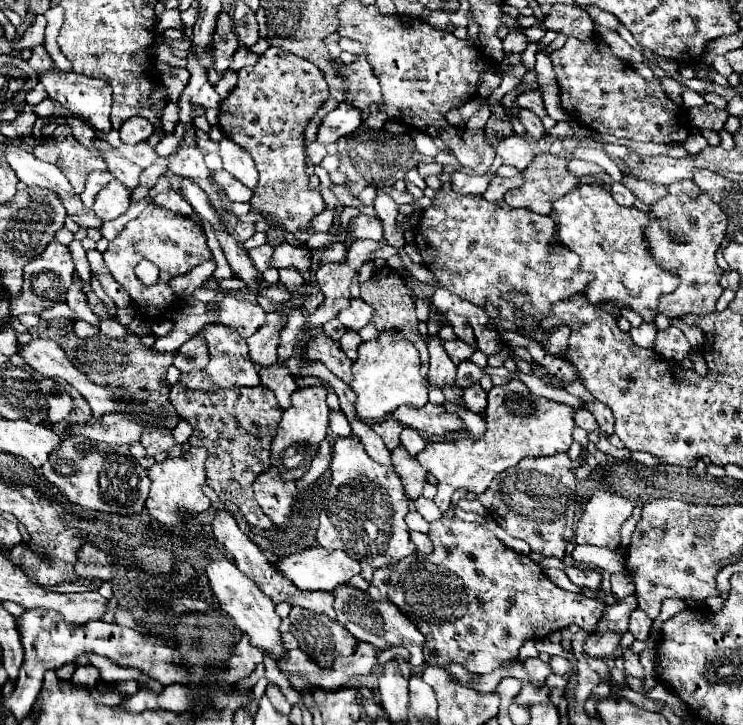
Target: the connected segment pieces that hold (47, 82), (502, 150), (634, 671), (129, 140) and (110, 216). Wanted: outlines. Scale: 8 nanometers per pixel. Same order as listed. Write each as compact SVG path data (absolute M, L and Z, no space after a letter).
M51 72L39 78L41 84L47 88L47 94L51 100L63 104L73 116L79 116L91 126L95 126L101 132L111 132L111 104L113 104L113 90L105 80L93 80L75 72Z
M513 134L511 138L505 138L495 150L503 158L505 164L515 166L517 170L525 170L531 164L531 160L535 158L535 152L531 150L529 142L517 134Z
M629 648L623 652L623 660L625 660L625 670L627 670L631 676L643 678L643 666L639 664L639 658L637 658Z
M133 116L133 118L129 118L129 122L125 122L125 126L119 130L119 134L121 134L121 140L125 144L137 144L137 142L149 140L153 130L155 128L147 118Z
M113 180L105 190L101 190L101 194L95 198L93 204L93 212L101 218L101 220L115 220L121 214L127 212L127 208L131 206L131 198L129 192L125 192L125 186L121 186L121 182Z

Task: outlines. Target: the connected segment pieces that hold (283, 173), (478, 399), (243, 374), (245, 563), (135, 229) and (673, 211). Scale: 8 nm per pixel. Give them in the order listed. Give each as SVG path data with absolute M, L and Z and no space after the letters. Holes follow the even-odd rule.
M273 46L265 54L261 54L257 64L245 66L237 74L239 74L239 82L237 82L235 90L219 106L219 128L223 130L223 134L229 140L239 144L253 156L257 170L261 172L259 184L255 188L255 196L251 198L253 210L267 214L267 220L273 224L275 222L283 224L283 228L273 228L267 232L269 242L275 238L283 238L285 232L293 232L301 242L307 242L307 238L313 234L313 230L309 230L309 232L303 232L303 230L311 224L313 216L323 212L323 198L317 190L309 190L309 178L305 174L307 164L305 164L303 130L305 130L307 122L317 114L317 110L329 98L329 88L327 88L325 76L313 62L309 62L297 54L277 50Z
M479 382L463 390L463 400L465 400L465 404L467 404L467 408L469 408L471 412L481 414L481 412L485 412L485 408L487 408L487 392L481 388Z
M207 324L201 332L207 338L211 362L203 372L195 372L195 374L185 372L181 376L181 384L189 386L191 390L223 390L223 388L233 388L233 386L257 386L257 384L261 384L259 374L253 368L253 362L249 360L245 340L237 338L237 334L233 334L233 330L225 330L225 326L221 326L221 324Z
M219 512L219 514L215 514L211 526L213 526L213 536L215 536L215 540L223 545L233 558L235 558L237 568L239 568L247 578L251 578L251 580L259 586L259 590L261 590L263 594L267 594L269 598L273 598L275 604L289 602L291 606L301 606L301 608L307 608L307 610L313 610L313 612L323 612L323 614L327 614L329 618L335 620L335 614L333 614L333 594L331 594L331 592L303 592L303 590L299 590L289 578L285 578L285 576L267 560L267 556L257 548L257 544L251 542L251 540L239 530L239 526L235 524L235 520L231 518L229 512Z
M149 204L139 214L139 218L125 224L125 228L119 232L119 236L115 240L111 240L109 248L103 252L103 260L105 260L107 268L111 270L113 278L131 294L135 308L143 316L149 316L149 312L153 312L153 308L165 308L173 302L173 292L169 288L171 278L183 276L183 274L191 272L195 266L199 266L201 262L213 258L201 226L199 226L199 232L185 232L185 218L183 216L175 214L175 216L171 216L171 220L167 220L165 210L157 208L155 204ZM171 220L173 220L173 230L169 230L169 224L167 224ZM143 258L157 264L161 270L161 278L153 286L141 284L139 278L135 276L135 266Z
M667 194L649 208L649 224L645 226L645 240L649 244L653 260L663 266L663 270L679 276L679 286L671 294L659 298L657 312L669 318L681 314L709 314L715 310L717 298L723 294L719 278L723 270L715 262L717 248L721 246L727 230L727 218L723 210L701 194L697 200L691 200L685 194Z

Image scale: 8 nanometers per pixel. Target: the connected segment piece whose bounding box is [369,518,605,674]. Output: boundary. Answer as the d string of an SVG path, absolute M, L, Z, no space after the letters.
M439 518L431 522L429 538L435 550L429 556L403 558L393 566L385 566L373 572L369 596L373 600L389 600L399 606L399 610L415 622L419 632L425 636L423 656L429 666L445 666L447 656L453 662L459 662L463 668L475 674L493 672L505 660L517 658L519 648L527 640L545 638L551 632L563 630L571 624L579 626L587 634L595 632L597 622L605 610L601 600L593 600L581 594L565 592L555 586L543 570L525 554L509 550L499 538L485 528L481 522L463 522L459 518Z

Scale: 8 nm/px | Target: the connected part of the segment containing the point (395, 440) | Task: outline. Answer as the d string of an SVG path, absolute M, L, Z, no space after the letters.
M385 418L385 420L373 422L371 428L375 430L375 434L379 434L379 436L383 438L383 442L385 442L385 446L387 446L389 450L395 450L395 448L399 446L399 434L401 434L403 426L401 426L397 420Z

